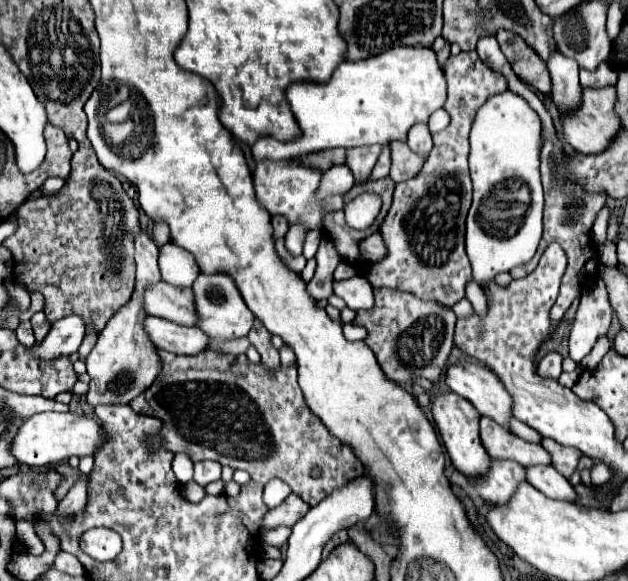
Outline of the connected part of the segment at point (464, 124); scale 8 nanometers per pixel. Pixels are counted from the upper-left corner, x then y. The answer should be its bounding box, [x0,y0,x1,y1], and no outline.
[363,50,507,308]

